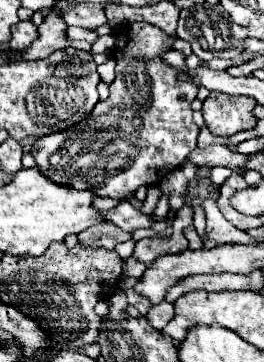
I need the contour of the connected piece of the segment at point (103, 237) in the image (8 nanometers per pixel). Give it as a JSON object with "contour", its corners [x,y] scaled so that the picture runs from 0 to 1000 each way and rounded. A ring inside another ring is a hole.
{"contour":[[[379,613],[379,624],[341,624],[333,635],[295,646],[295,663],[326,680],[394,680],[394,685],[432,685],[455,669],[492,663],[500,646],[470,641],[455,630],[439,630],[432,619],[409,613]]]}

